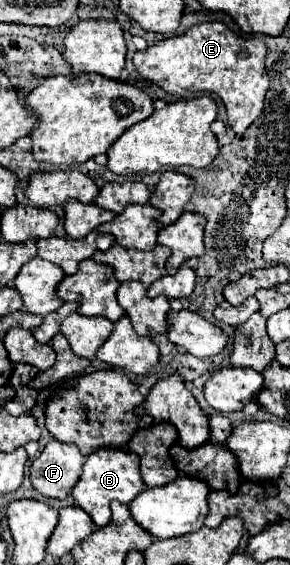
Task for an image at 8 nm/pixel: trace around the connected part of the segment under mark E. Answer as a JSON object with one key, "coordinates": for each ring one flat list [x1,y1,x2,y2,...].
{"coordinates":[[214,21,214,23,194,25,182,35,162,39,158,45,150,45,148,49,138,51,134,55,134,67,142,77,154,81,158,87,162,87,166,93,170,93,174,97,188,97,188,95,196,95,196,93,218,95,224,101,226,111,228,111,228,127,236,135,242,135,248,129,248,125,262,113,264,95,270,85,270,75,264,67,264,55,266,55,266,45,258,37,244,39,244,37,236,35,234,31,230,31,224,23]]}

